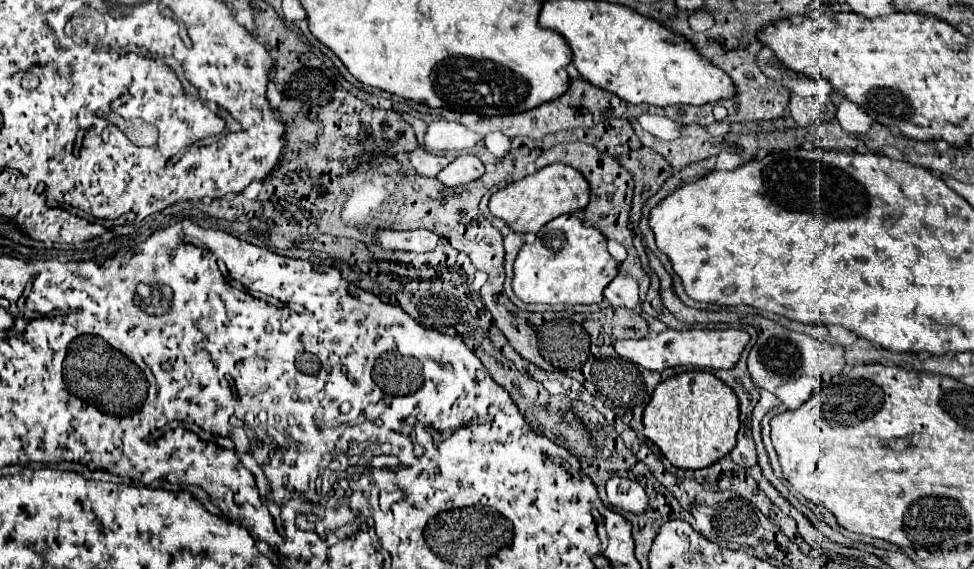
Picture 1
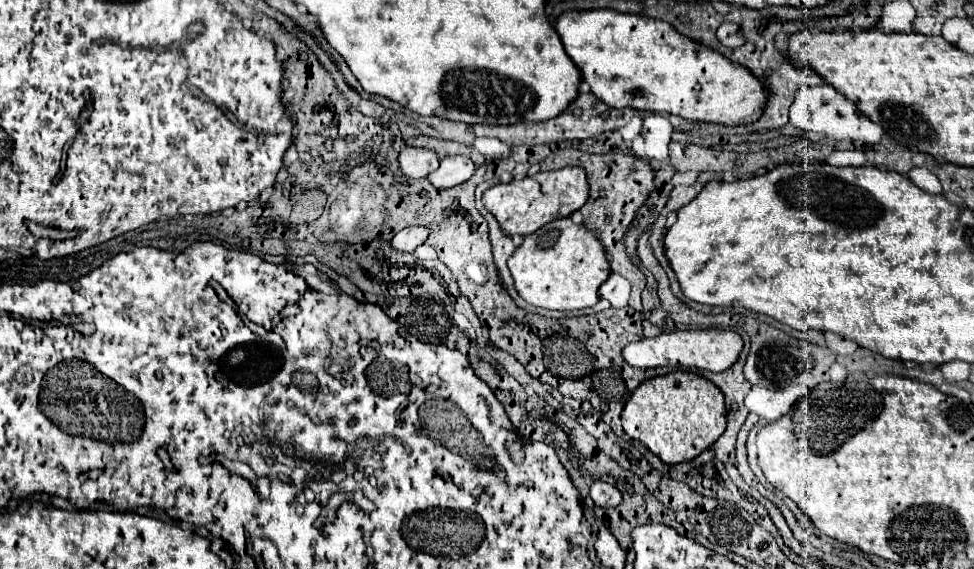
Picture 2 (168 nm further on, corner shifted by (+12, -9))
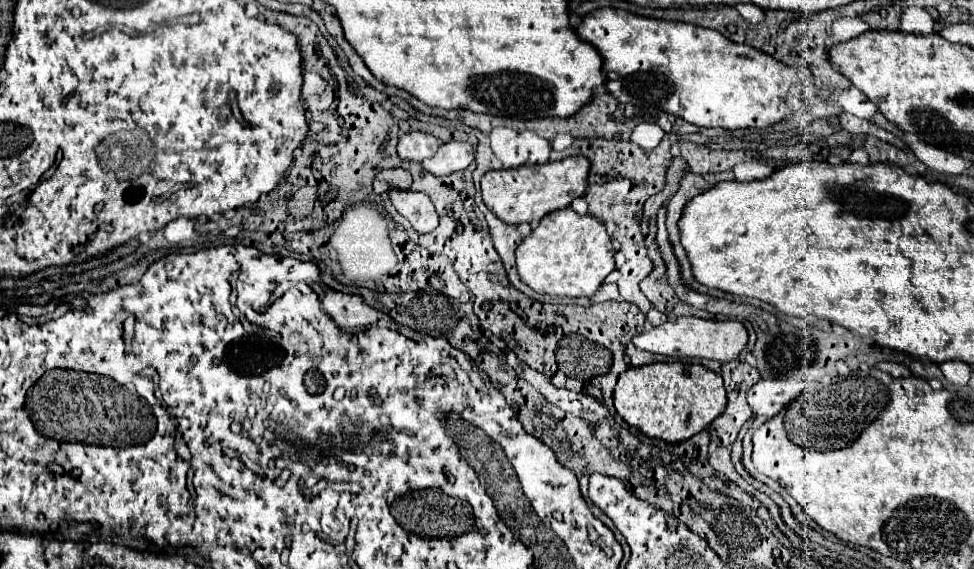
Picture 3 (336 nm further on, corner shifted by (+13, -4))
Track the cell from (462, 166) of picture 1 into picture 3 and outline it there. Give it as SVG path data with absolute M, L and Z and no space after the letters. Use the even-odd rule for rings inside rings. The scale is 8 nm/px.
M462 141L442 143L438 153L426 161L422 161L424 169L432 175L450 175L456 171L464 171L474 161L474 147Z

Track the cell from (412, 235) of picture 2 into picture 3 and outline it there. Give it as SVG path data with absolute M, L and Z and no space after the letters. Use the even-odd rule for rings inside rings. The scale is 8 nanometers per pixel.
M390 191L390 201L418 233L430 233L438 227L438 213L432 199L422 191Z

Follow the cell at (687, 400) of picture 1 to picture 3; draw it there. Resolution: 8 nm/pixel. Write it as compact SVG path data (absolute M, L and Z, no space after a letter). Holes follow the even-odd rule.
M652 363L626 369L614 387L614 407L630 425L638 427L648 437L658 437L668 443L678 443L700 433L726 407L726 389L722 377L704 365Z

